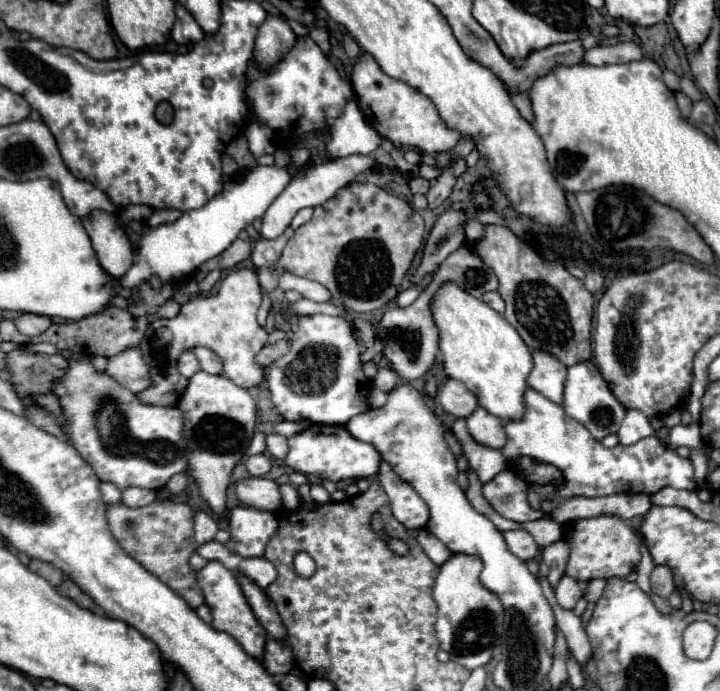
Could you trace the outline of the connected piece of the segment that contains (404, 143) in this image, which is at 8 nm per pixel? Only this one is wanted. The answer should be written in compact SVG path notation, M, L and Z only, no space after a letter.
M365 53L353 65L351 87L365 121L395 147L417 147L423 153L435 155L441 151L451 151L457 145L459 133L451 133L451 129L447 129L443 121L439 121L439 113L435 105L431 105L431 99L423 97L423 93L415 93L415 89L403 85L403 81L387 77L379 69L379 65L375 65L375 59L371 55Z

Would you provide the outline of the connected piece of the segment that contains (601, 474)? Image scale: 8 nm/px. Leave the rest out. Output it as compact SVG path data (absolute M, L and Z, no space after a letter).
M527 389L525 391L525 415L519 421L507 421L505 433L507 433L507 445L501 449L507 461L515 461L521 455L533 457L537 461L545 461L555 465L565 479L563 487L555 485L531 485L533 491L537 491L545 499L555 497L603 497L611 493L657 493L663 487L673 489L697 489L693 479L693 465L689 459L679 457L671 447L659 443L659 439L645 437L637 441L635 445L623 447L615 445L611 449L603 447L599 441L583 429L575 419L567 417L561 405L547 401L541 393Z

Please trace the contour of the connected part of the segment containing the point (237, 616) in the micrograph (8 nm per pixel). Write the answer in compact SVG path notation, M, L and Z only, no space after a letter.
M209 561L199 573L197 573L197 583L205 595L205 605L211 609L213 615L213 627L217 631L229 633L247 655L255 657L255 659L263 659L263 645L267 641L267 633L265 629L259 625L259 621L255 619L247 599L243 597L243 591L235 579L235 575L225 567L219 565L219 561Z

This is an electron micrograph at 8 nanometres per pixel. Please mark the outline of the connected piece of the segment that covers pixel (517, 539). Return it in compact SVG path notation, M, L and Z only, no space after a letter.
M523 529L507 531L507 533L505 533L505 541L507 541L509 551L511 551L513 555L517 555L519 559L523 559L523 561L529 561L529 559L535 557L537 551L539 551L535 539L533 539L527 531L523 531Z

